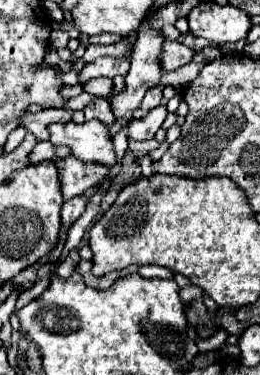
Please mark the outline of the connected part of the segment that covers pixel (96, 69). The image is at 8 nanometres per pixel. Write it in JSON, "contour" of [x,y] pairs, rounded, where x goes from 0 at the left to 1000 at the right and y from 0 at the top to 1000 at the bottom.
{"contour":[[[377,152],[354,168],[331,168],[323,184],[300,195],[300,221],[323,227],[338,211],[362,205],[446,205],[485,200],[500,184],[492,157],[431,157],[431,152]]]}

